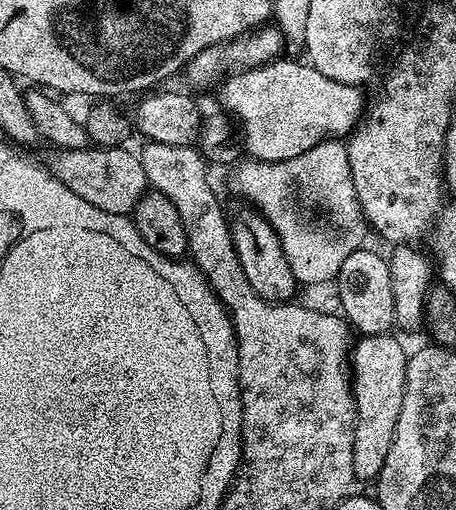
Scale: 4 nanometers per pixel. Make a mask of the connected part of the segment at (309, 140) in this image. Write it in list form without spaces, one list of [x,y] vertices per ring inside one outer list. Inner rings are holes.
[[[282,56],[265,66],[230,73],[220,83],[220,105],[235,119],[243,139],[244,153],[250,159],[258,162],[282,162],[303,156],[303,152],[315,148],[320,142],[344,139],[353,133],[358,122],[364,118],[367,97],[365,98],[366,91],[362,87],[339,84],[339,80],[331,80],[315,67],[301,62],[292,62],[288,56]]]

